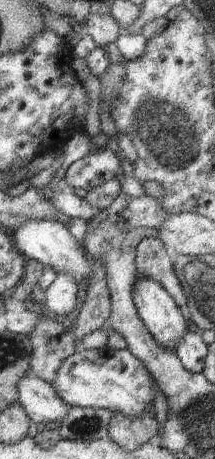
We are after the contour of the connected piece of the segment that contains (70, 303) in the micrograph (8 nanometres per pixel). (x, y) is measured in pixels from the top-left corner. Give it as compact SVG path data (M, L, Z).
M68 273L57 275L45 291L45 305L57 315L70 315L80 305L80 287Z

